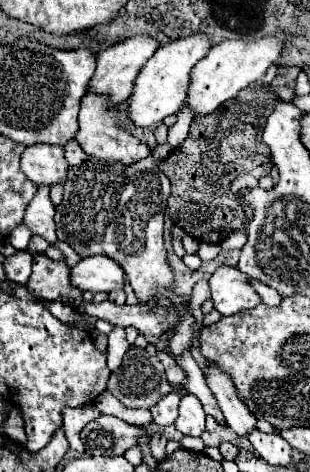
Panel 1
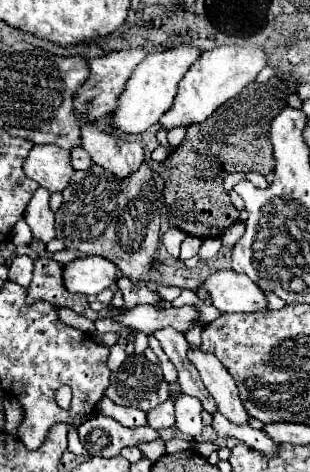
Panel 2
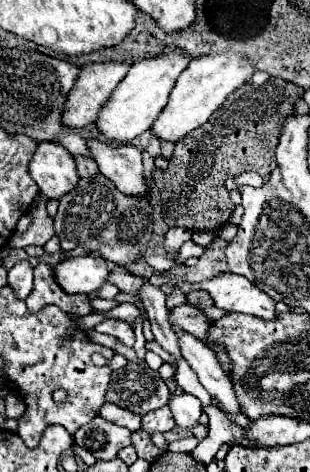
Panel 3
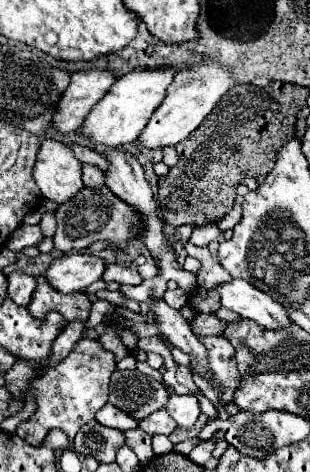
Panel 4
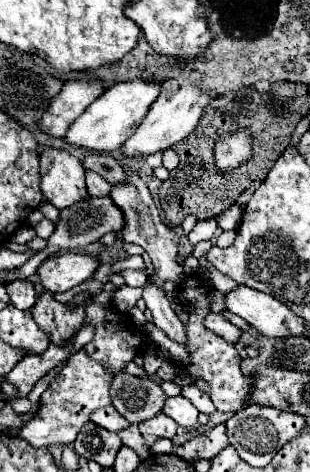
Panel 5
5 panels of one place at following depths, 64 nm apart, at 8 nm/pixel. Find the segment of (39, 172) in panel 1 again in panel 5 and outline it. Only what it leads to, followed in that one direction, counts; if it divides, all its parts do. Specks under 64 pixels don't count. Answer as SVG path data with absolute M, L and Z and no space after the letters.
M46 148L40 156L40 176L42 194L58 210L70 208L72 204L86 200L84 166L82 162L58 148Z

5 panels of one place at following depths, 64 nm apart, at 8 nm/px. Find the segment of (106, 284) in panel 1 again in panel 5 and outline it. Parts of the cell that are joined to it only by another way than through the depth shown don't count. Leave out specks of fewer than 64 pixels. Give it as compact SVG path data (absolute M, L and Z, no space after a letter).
M60 252L58 256L46 258L38 266L36 274L40 276L42 288L56 294L82 284L86 278L94 274L96 266L98 266L98 258L92 258L88 254Z

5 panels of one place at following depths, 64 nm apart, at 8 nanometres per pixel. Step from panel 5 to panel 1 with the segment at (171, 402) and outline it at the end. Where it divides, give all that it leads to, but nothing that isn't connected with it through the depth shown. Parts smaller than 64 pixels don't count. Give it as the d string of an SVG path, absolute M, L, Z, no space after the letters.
M184 394L180 400L180 408L178 408L178 418L174 422L174 426L188 436L202 436L204 428L204 408L200 404L200 400L192 394Z

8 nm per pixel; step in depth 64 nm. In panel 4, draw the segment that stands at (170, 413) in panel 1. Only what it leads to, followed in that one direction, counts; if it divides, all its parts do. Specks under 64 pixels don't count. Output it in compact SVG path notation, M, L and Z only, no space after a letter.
M166 410L154 412L152 416L140 420L138 426L140 426L148 436L156 436L156 434L166 434L166 436L170 436L170 434L178 428L178 424L172 420L172 416L170 416Z

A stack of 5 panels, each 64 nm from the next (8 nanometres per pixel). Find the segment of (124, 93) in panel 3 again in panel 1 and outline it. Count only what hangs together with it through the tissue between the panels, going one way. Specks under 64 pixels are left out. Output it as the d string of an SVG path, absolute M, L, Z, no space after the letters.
M190 36L188 40L172 40L172 44L160 46L154 56L140 68L134 90L128 98L128 120L136 128L148 128L162 122L166 116L176 112L184 102L184 88L188 88L188 76L192 66L202 60L212 44L206 36Z

